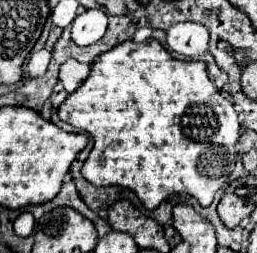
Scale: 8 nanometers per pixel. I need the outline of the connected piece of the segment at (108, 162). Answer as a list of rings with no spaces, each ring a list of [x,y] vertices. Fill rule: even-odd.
[[[149,38],[145,42],[127,40],[123,44],[113,46],[107,52],[99,54],[97,60],[91,64],[91,72],[89,72],[87,80],[79,86],[79,90],[69,94],[65,98],[65,102],[59,106],[59,118],[73,124],[75,128],[81,128],[81,130],[89,132],[93,136],[93,150],[89,152],[85,164],[81,168],[81,174],[85,176],[85,180],[89,180],[95,186],[125,186],[125,188],[133,190],[139,196],[139,200],[143,202],[143,206],[147,210],[155,210],[171,194],[189,194],[189,196],[195,196],[201,206],[209,206],[213,202],[215,192],[221,190],[229,182],[229,176],[231,176],[231,172],[235,168],[235,162],[237,162],[237,142],[239,142],[239,136],[241,136],[239,134],[239,130],[241,130],[239,114],[235,112],[233,104],[221,94],[221,90],[209,80],[207,64],[197,62],[197,60],[187,62],[187,60],[171,58],[171,54],[155,38]]]

